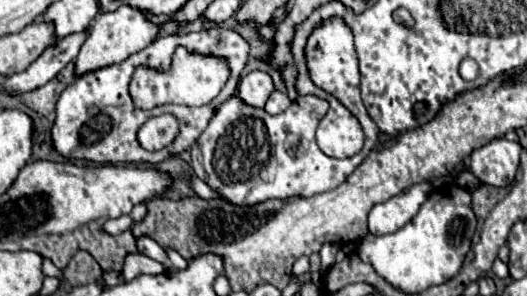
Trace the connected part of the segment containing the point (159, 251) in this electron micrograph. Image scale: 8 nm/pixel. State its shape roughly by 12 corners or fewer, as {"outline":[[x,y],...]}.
{"outline":[[136,239],[138,253],[168,263],[164,249],[154,239]]}

